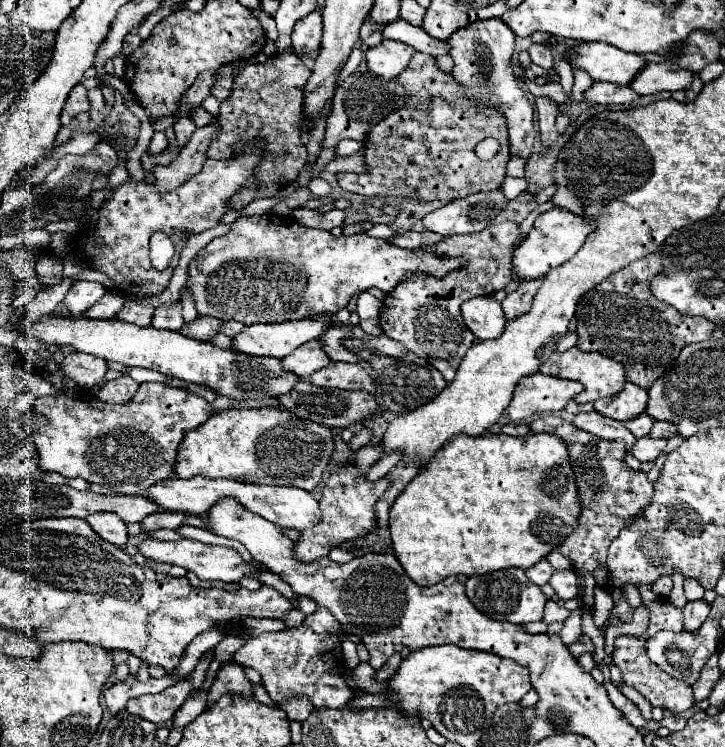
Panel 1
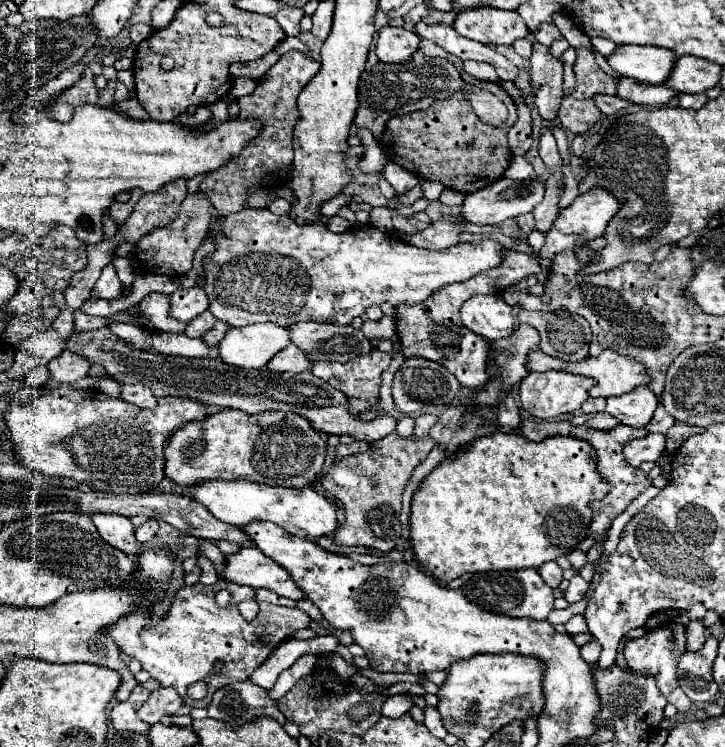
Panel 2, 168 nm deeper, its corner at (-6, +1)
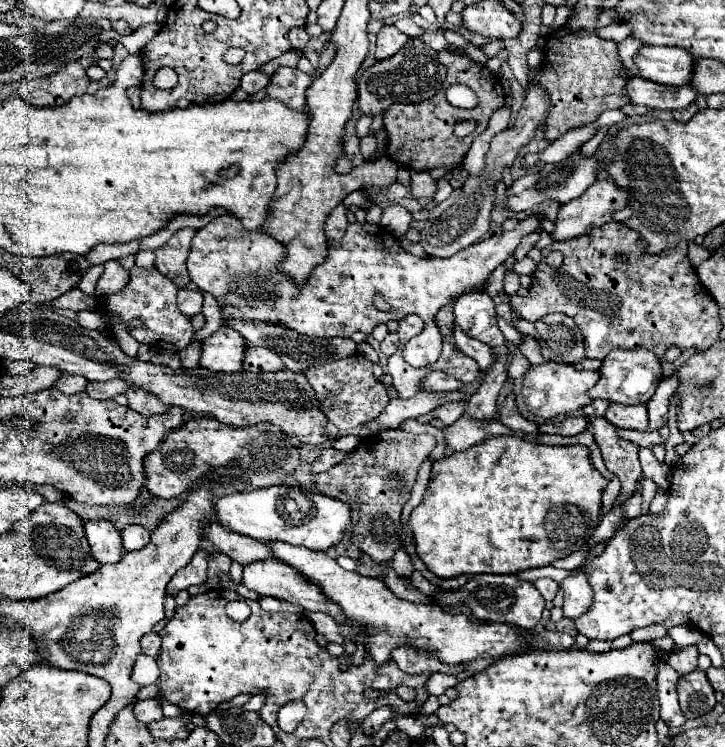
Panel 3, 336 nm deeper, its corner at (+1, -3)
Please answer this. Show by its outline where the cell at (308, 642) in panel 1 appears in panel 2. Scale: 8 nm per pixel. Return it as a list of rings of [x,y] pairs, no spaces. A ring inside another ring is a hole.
[[[396,694],[396,696],[388,696],[382,704],[382,714],[390,716],[390,718],[398,718],[400,714],[406,714],[412,706],[412,700],[404,694]]]

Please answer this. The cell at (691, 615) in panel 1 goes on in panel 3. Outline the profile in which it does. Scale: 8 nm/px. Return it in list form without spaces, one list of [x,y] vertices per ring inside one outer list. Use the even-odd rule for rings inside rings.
[[[689,646],[685,650],[677,648],[673,654],[669,654],[667,662],[673,666],[673,670],[679,674],[679,676],[685,676],[689,672],[693,672],[697,668],[697,648],[695,646]]]

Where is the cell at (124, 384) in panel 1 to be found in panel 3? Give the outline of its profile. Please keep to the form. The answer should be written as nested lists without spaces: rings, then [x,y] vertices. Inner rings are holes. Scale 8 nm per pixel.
[[[137,388],[129,389],[126,392],[128,398],[129,407],[149,418],[149,416],[155,416],[155,414],[163,414],[169,410],[167,404],[163,404],[157,396],[153,396],[151,392],[147,392],[143,389]]]

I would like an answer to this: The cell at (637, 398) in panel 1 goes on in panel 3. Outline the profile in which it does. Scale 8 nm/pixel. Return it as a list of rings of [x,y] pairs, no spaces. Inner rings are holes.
[[[611,404],[605,420],[609,420],[617,428],[629,428],[629,430],[647,430],[647,406],[623,406],[623,404]]]

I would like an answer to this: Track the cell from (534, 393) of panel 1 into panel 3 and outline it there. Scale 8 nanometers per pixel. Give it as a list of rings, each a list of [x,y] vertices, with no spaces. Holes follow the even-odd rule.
[[[543,362],[539,366],[531,366],[523,378],[523,386],[521,386],[521,394],[523,400],[527,404],[527,408],[539,416],[539,418],[555,418],[561,414],[571,414],[581,410],[583,406],[591,404],[593,400],[589,398],[587,390],[593,388],[599,380],[599,372],[591,372],[591,370],[577,370],[571,364],[561,364],[561,362]]]

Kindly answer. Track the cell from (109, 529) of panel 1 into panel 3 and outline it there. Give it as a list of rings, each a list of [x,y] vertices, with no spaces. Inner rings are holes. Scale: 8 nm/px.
[[[107,520],[85,522],[85,536],[91,548],[91,556],[95,556],[99,564],[115,564],[125,554],[119,540],[119,530]]]

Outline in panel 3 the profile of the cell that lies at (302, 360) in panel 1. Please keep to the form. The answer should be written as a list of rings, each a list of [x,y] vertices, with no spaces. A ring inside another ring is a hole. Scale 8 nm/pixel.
[[[245,344],[245,356],[243,356],[243,370],[247,372],[277,372],[283,370],[283,362],[279,356],[263,346]]]

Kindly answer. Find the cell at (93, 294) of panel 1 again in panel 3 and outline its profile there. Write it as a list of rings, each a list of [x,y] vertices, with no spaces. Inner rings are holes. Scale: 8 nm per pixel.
[[[111,260],[103,266],[105,266],[105,272],[101,274],[101,278],[97,282],[97,296],[107,296],[107,294],[117,292],[127,286],[129,272],[117,260]]]

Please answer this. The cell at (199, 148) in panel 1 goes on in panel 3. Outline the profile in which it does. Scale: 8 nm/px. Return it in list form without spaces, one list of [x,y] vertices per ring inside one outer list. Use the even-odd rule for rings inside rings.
[[[139,240],[131,244],[99,244],[87,254],[87,260],[91,264],[105,264],[107,260],[119,260],[123,256],[137,252],[139,252]]]

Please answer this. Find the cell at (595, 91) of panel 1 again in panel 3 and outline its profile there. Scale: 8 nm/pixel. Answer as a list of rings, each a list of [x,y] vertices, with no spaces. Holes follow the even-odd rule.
[[[629,78],[627,92],[633,104],[643,104],[651,110],[681,110],[697,102],[699,92],[691,86],[671,88],[645,78]]]

